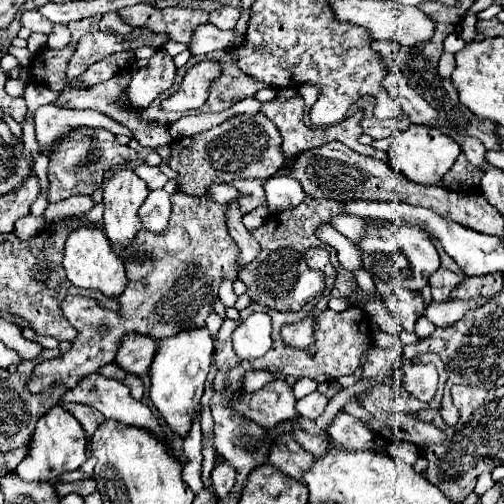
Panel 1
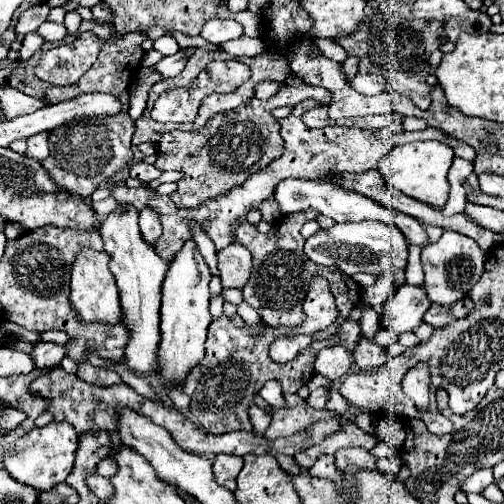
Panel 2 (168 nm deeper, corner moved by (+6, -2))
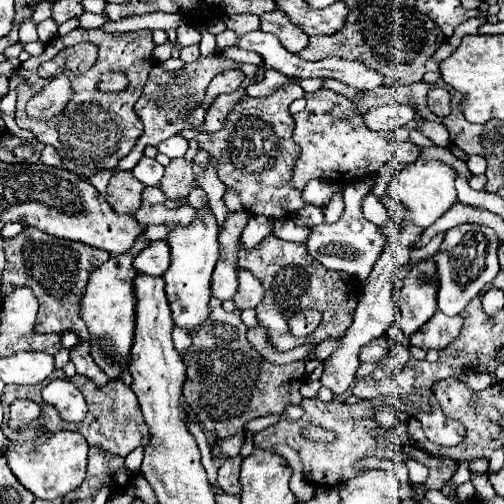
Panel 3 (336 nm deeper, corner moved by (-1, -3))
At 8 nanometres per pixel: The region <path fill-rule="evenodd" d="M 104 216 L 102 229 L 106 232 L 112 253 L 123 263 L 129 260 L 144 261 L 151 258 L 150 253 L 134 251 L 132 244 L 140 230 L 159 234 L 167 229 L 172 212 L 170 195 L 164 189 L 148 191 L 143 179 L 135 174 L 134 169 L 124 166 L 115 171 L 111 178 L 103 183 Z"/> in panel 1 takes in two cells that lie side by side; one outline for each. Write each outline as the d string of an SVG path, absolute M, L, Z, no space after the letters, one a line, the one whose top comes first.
M124 166L116 170L111 178L103 183L102 192L104 202L104 216L102 218L104 226L102 229L106 232L112 253L119 257L123 263L129 260L144 261L150 259L150 253L134 251L132 247L138 232L143 229L138 211L149 194L144 180L135 174L134 169Z
M164 189L149 191L138 211L143 229L155 234L167 229L171 212L172 201Z

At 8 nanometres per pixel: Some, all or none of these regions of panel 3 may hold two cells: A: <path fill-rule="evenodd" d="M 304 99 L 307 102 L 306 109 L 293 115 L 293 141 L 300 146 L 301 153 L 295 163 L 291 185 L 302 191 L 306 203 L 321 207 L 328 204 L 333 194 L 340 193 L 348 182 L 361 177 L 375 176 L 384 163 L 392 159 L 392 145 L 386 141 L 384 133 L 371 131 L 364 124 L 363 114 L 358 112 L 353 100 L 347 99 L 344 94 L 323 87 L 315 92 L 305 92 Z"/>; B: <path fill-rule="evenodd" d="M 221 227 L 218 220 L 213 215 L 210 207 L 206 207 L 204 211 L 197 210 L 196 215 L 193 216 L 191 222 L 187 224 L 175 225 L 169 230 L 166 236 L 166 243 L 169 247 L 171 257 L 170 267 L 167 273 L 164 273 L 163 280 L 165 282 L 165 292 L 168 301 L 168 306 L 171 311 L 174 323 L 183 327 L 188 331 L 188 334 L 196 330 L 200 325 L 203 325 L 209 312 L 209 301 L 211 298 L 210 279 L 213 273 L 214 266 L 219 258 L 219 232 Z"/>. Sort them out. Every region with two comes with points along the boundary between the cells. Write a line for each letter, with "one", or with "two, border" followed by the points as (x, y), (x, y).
A: two, border (342, 186), (336, 181), (313, 178), (301, 190)
B: one

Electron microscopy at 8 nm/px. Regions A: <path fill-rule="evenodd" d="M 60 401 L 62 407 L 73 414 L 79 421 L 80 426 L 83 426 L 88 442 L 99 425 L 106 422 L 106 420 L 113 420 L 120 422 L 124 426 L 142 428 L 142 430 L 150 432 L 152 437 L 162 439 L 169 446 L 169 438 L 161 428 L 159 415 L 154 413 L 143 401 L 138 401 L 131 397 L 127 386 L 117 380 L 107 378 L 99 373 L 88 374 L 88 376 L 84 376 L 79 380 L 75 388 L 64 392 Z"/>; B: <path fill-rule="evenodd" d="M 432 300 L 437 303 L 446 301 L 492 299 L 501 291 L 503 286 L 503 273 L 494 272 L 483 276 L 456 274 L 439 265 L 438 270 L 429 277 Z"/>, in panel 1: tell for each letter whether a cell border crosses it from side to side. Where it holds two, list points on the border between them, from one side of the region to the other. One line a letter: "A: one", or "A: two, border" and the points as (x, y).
A: two, border (61, 403), (73, 402), (90, 405), (106, 419)
B: two, border (466, 275), (451, 292), (447, 298), (448, 300)

